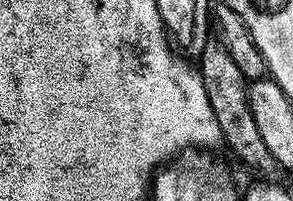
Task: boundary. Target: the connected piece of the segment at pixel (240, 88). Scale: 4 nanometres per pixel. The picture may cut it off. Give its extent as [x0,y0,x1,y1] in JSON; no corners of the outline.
[197,39,275,170]

